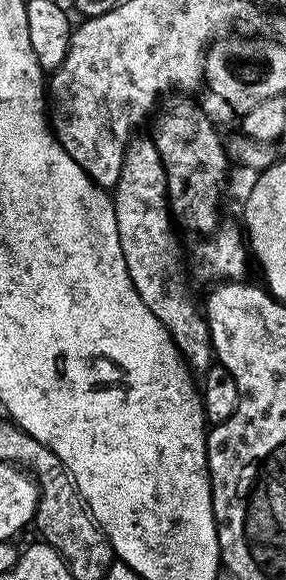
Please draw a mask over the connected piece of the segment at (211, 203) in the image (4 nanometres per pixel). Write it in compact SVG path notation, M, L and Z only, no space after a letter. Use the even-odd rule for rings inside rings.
M173 95L168 98L169 102L164 102L165 110L163 105L156 114L157 126L151 130L151 136L167 171L169 207L173 210L174 218L180 224L182 221L193 233L216 234L231 162L226 142L223 137L221 141L212 119L189 97L192 96Z

